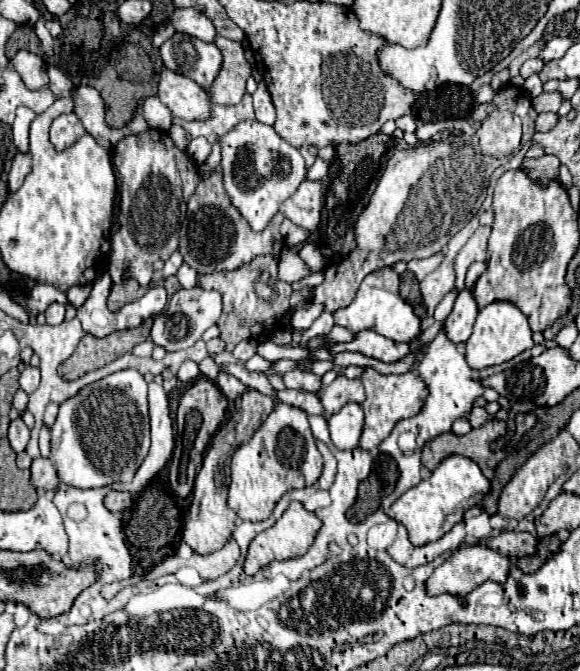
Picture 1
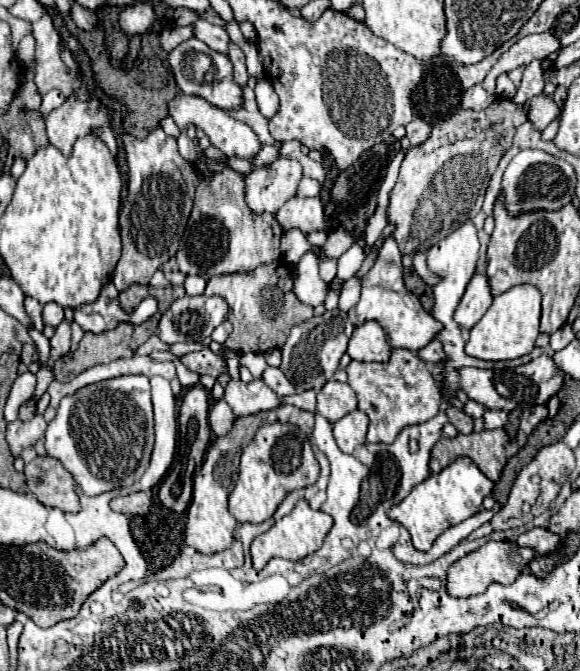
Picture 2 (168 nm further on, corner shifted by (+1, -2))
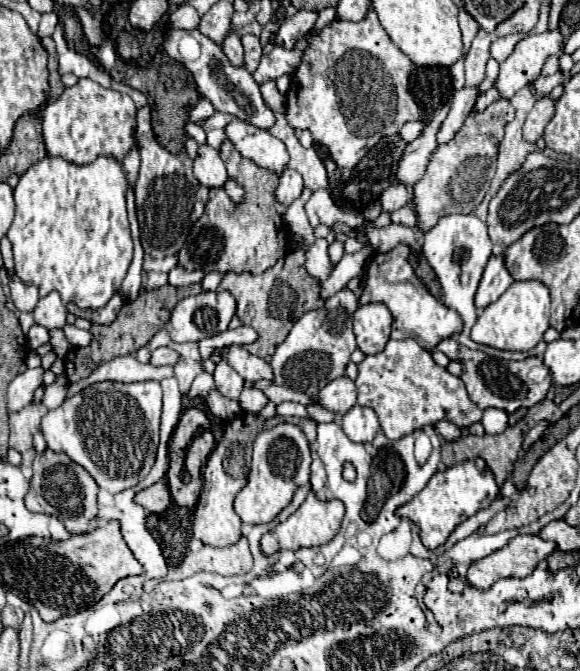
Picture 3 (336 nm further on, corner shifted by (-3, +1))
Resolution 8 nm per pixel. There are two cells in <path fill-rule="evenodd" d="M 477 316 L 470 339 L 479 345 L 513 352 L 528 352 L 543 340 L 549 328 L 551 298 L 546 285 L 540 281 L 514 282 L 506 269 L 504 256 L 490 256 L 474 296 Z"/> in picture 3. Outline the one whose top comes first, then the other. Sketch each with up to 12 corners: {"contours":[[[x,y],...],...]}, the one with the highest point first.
{"contours":[[[503,254],[490,256],[474,296],[477,312],[494,303],[514,278]],[[512,283],[477,316],[470,339],[528,352],[549,328],[546,285]]]}

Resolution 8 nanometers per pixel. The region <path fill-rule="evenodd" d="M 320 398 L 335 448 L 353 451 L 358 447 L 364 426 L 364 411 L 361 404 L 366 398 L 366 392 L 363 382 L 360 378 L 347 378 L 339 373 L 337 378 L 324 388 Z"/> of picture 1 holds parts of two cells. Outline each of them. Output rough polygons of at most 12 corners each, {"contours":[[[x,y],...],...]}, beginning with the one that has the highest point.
{"contours":[[[339,373],[320,398],[328,418],[349,402],[362,404],[360,378]],[[349,402],[327,418],[337,450],[358,447],[364,426],[361,404]]]}

